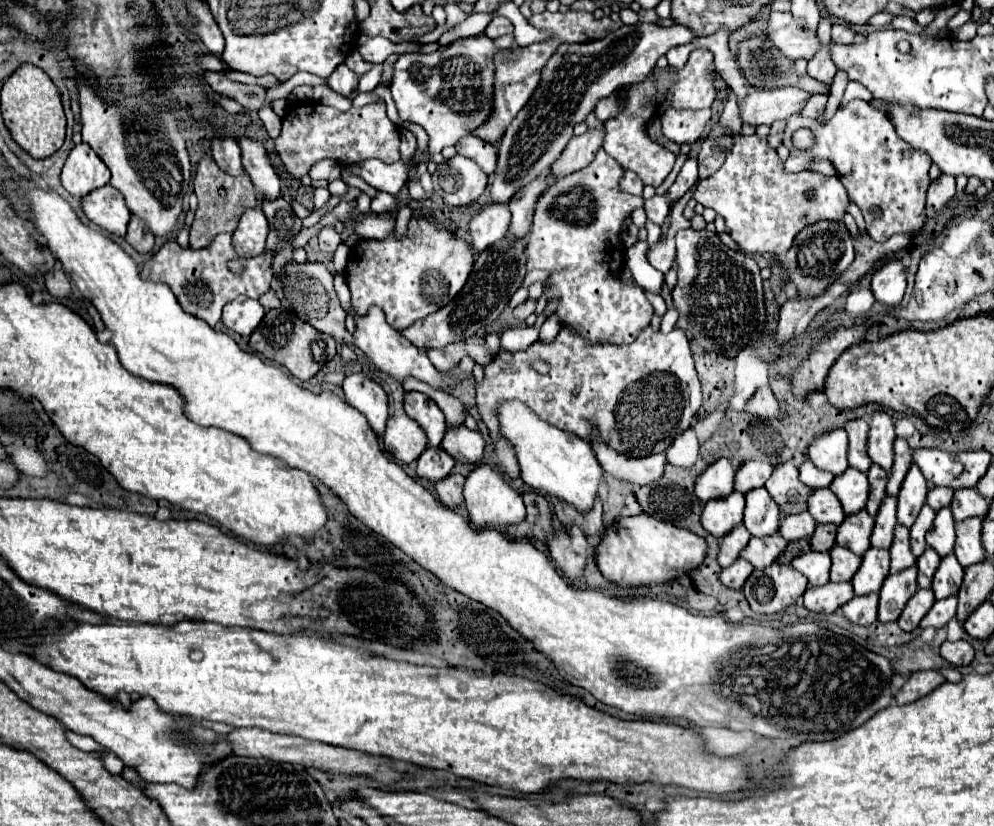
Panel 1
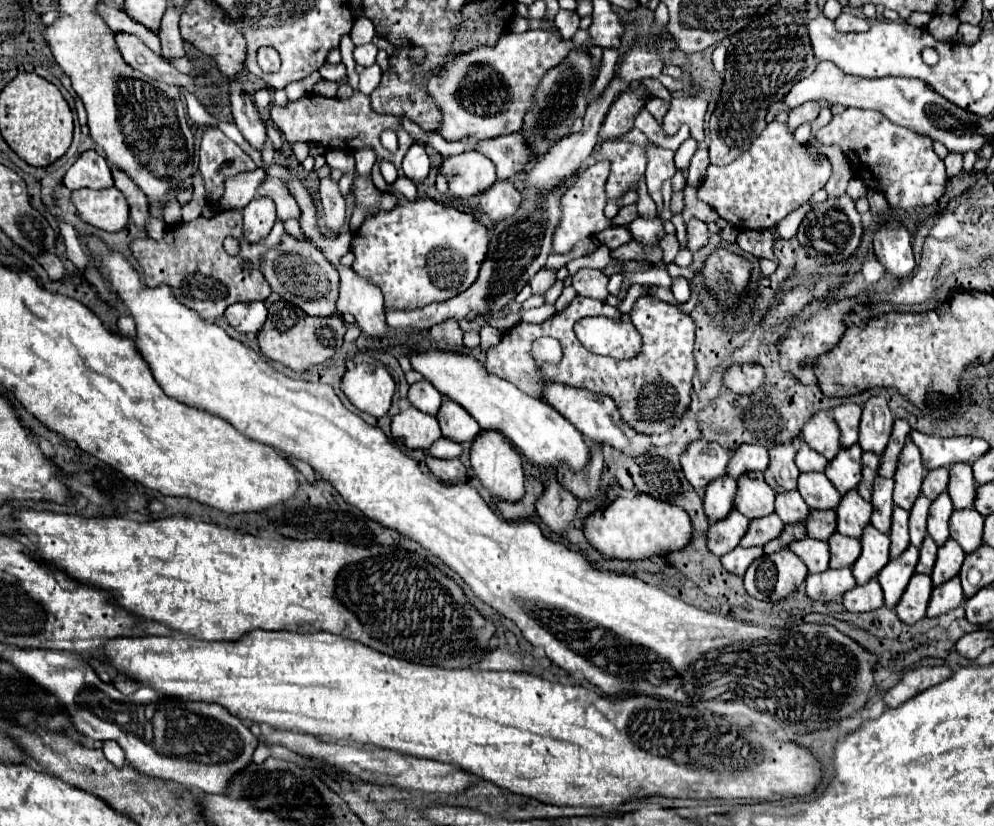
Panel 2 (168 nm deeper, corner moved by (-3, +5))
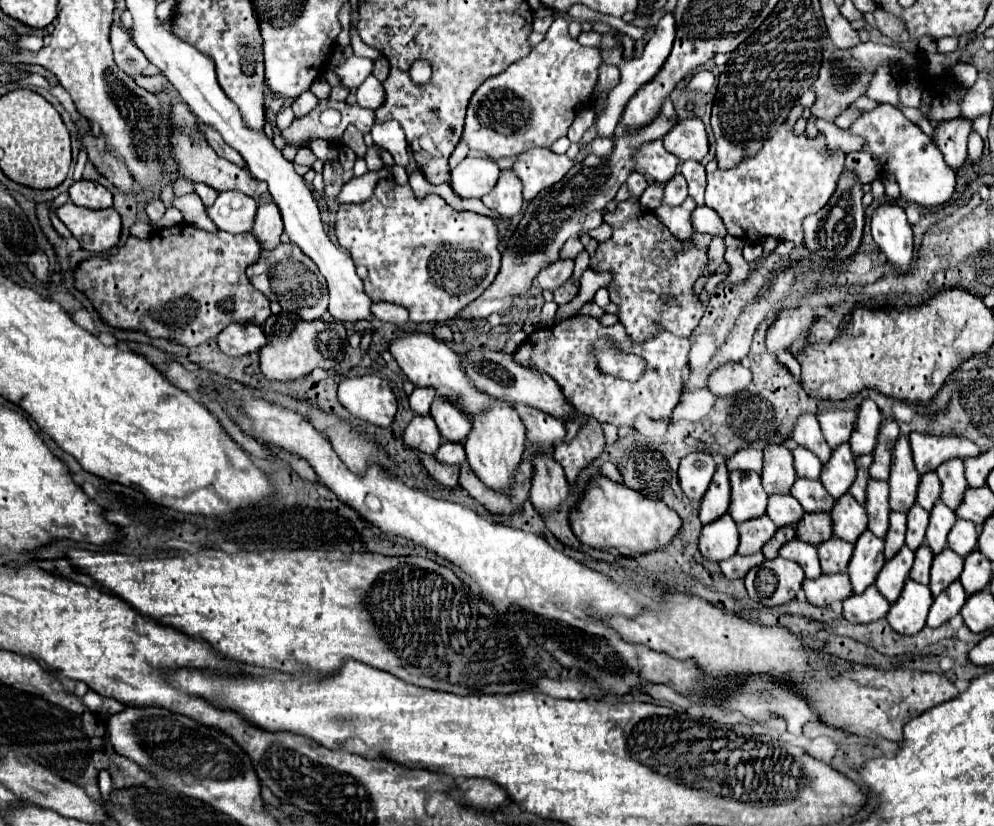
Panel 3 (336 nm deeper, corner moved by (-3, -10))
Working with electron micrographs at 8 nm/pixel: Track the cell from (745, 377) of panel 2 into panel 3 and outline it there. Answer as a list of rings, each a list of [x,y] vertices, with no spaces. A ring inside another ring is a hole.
[[[727,362],[715,368],[707,380],[709,390],[715,396],[733,396],[739,390],[745,390],[751,382],[751,370],[741,362]]]

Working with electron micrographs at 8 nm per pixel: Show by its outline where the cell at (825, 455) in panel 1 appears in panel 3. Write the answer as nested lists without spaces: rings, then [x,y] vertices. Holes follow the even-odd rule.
[[[801,414],[797,418],[797,424],[793,428],[793,434],[791,438],[799,444],[799,446],[805,446],[807,450],[811,450],[815,456],[819,456],[821,462],[827,462],[829,456],[831,456],[831,448],[829,444],[823,440],[823,434],[821,434],[821,428],[819,428],[819,422],[815,418],[815,414]]]

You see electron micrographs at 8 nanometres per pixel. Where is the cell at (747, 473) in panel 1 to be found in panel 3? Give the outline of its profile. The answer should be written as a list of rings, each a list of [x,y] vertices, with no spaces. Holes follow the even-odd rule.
[[[745,448],[735,452],[735,456],[731,456],[727,460],[727,470],[741,470],[741,472],[759,472],[761,474],[761,466],[763,466],[763,452],[755,450],[755,448]]]

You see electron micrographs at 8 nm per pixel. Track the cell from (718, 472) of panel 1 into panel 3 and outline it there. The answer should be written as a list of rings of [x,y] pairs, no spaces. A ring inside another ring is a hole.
[[[695,452],[695,454],[687,454],[677,470],[679,476],[679,484],[681,490],[695,502],[701,502],[703,494],[707,492],[711,478],[715,474],[715,460],[711,454],[703,454],[703,452]]]

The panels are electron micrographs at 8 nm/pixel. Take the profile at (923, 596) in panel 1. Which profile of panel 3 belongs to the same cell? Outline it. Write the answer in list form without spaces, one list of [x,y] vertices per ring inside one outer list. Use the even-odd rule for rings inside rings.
[[[907,580],[901,596],[895,600],[895,604],[891,604],[891,610],[887,612],[887,622],[891,628],[895,628],[895,632],[913,636],[925,626],[931,604],[933,596],[929,586]]]

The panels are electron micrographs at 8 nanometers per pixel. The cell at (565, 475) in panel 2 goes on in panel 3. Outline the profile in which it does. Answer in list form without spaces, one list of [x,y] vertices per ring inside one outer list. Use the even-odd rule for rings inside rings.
[[[587,416],[587,428],[579,428],[579,424],[565,424],[567,436],[563,438],[563,444],[555,446],[555,460],[563,466],[565,476],[569,484],[575,482],[577,474],[595,458],[605,448],[605,438],[601,424],[593,418]]]

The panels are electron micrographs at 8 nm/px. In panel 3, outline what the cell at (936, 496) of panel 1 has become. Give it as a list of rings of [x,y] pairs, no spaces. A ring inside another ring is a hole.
[[[927,472],[927,476],[921,476],[919,490],[917,490],[917,502],[919,502],[925,510],[931,510],[933,504],[939,500],[939,496],[941,496],[939,476],[937,476],[935,472]]]

